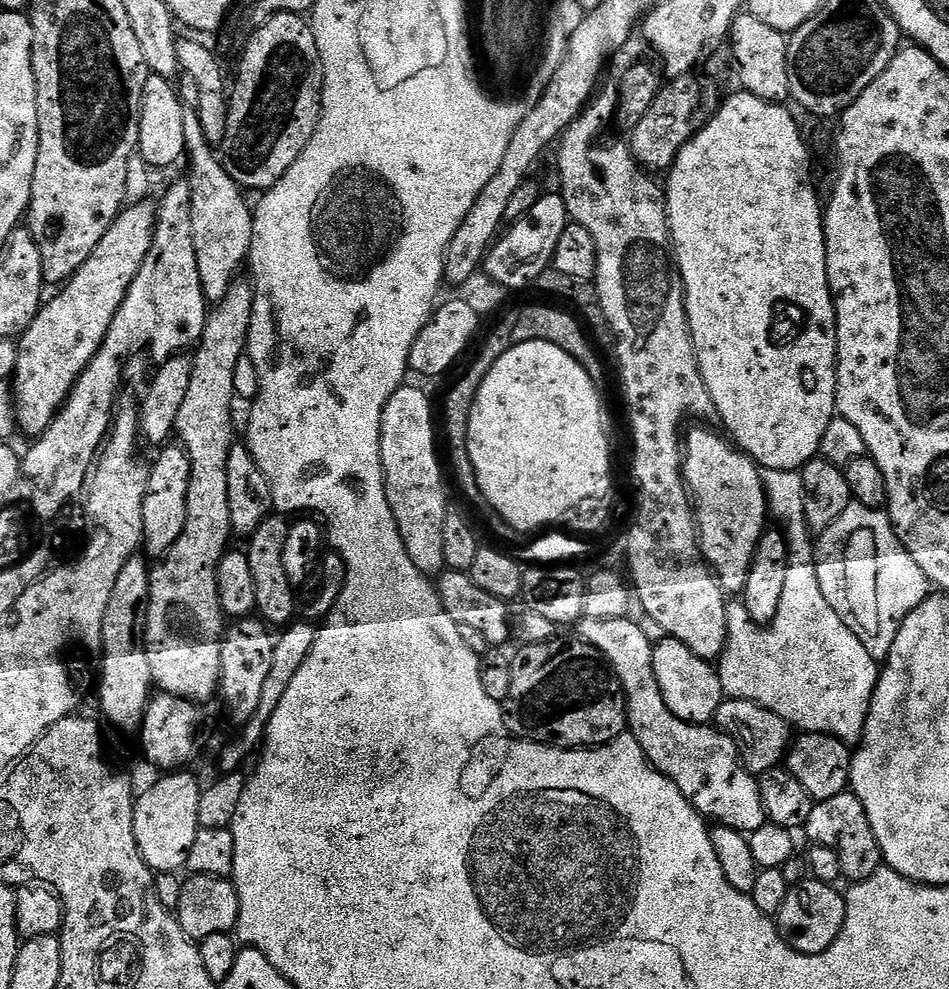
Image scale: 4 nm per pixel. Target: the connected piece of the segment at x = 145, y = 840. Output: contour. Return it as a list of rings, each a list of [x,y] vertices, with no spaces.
[[[176,770],[161,775],[164,777],[153,788],[136,796],[134,838],[142,858],[156,874],[179,873],[187,865],[190,850],[200,833],[199,800],[202,785],[186,773],[184,770]]]

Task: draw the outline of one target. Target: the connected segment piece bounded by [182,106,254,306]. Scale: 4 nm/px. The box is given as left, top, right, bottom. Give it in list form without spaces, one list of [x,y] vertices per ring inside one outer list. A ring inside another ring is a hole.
[[[185,107],[182,130],[186,133],[186,179],[190,186],[192,237],[198,258],[198,278],[202,278],[202,290],[209,305],[215,306],[223,300],[226,290],[230,290],[232,281],[237,279],[239,272],[236,271],[245,267],[248,252],[252,249],[254,208],[251,203],[248,205],[244,197],[247,196],[245,189],[236,184],[230,174],[226,174],[224,160],[206,138],[195,107]]]

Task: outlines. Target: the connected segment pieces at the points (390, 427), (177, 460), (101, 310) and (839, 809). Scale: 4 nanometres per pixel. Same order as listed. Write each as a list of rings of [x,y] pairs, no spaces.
[[[402,386],[392,395],[390,402],[386,402],[386,410],[382,414],[382,422],[380,423],[380,457],[384,467],[384,489],[386,490],[386,498],[390,502],[390,510],[398,522],[398,530],[402,534],[402,542],[406,546],[406,554],[410,554],[410,562],[414,562],[414,566],[418,566],[418,570],[423,572],[425,576],[436,578],[446,568],[444,555],[442,554],[442,526],[444,525],[445,516],[450,511],[450,505],[448,505],[448,496],[444,493],[444,476],[440,473],[440,460],[436,457],[436,432],[438,436],[438,428],[437,425],[436,428],[432,425],[432,404],[428,401],[428,396],[422,389],[408,387]]]
[[[172,442],[161,447],[156,461],[151,461],[148,470],[148,489],[142,498],[142,518],[144,519],[144,539],[142,548],[149,557],[163,558],[182,538],[186,526],[186,494],[190,486],[190,458],[179,443]]]
[[[152,198],[129,203],[110,230],[106,230],[102,242],[94,246],[94,254],[90,254],[71,280],[57,291],[61,292],[41,307],[27,332],[19,337],[20,353],[11,385],[16,398],[16,426],[28,438],[40,436],[52,425],[82,370],[86,370],[94,354],[98,354],[106,330],[110,330],[110,322],[114,322],[114,314],[118,314],[118,306],[122,306],[126,298],[130,282],[134,282],[138,270],[142,270],[142,262],[146,262],[146,254],[150,254],[156,233],[157,207],[157,201]]]
[[[851,790],[838,794],[834,798],[815,801],[806,825],[807,832],[812,844],[830,846],[836,851],[838,860],[842,862],[845,881],[859,882],[865,880],[882,867],[878,838],[874,838],[874,830],[870,826],[866,806],[862,806],[862,802]]]

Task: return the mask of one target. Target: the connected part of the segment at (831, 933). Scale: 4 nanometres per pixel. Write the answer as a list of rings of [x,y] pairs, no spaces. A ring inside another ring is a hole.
[[[811,878],[789,887],[786,902],[782,902],[782,910],[774,919],[781,936],[794,950],[817,956],[838,939],[848,913],[845,893],[838,889],[839,887]]]

